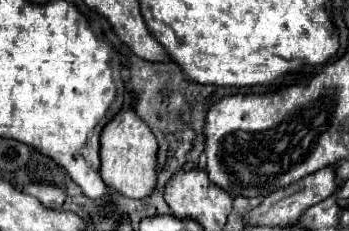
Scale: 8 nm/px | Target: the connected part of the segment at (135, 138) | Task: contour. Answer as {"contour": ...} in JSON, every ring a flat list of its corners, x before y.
{"contour":[[121,108,115,120,101,130,101,178,107,186,129,198,145,198,155,188,157,140,133,108]]}

